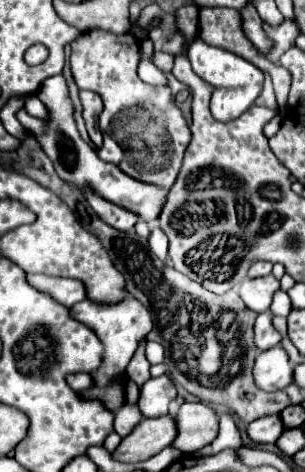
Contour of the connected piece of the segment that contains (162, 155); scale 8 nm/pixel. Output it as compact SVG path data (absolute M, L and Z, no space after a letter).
M90 30L72 44L72 74L80 88L88 88L104 100L104 112L100 114L104 146L98 150L98 156L118 164L138 180L170 188L180 172L190 142L190 128L174 104L170 88L150 86L138 78L140 58L140 40L134 34L116 36L104 30Z

